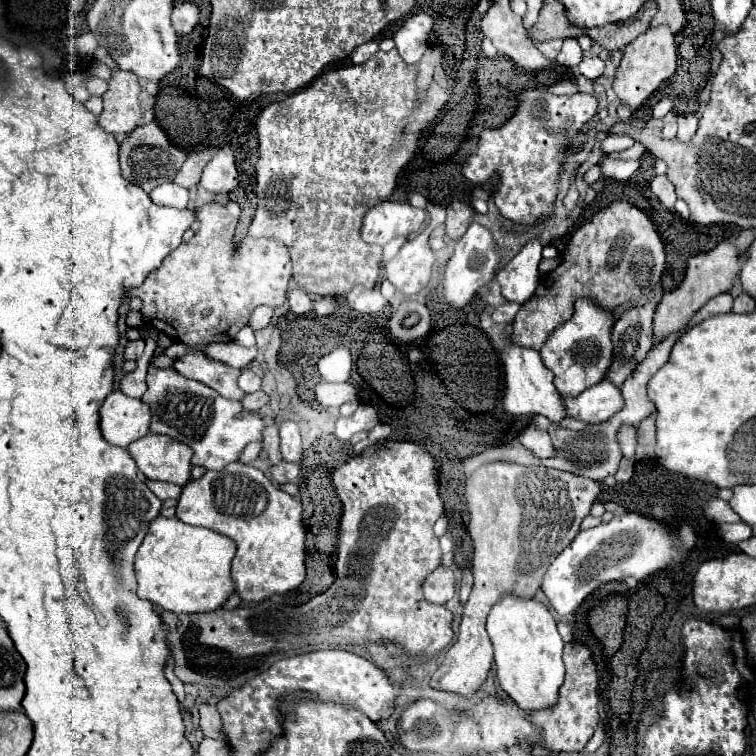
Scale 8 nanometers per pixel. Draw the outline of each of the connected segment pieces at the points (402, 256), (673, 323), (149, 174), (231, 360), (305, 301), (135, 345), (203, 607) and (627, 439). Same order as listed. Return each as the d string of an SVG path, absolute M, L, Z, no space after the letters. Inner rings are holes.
M427 232L405 242L393 260L385 264L387 280L405 296L421 292L429 278L435 262L435 254L429 246Z
M721 242L707 254L689 258L683 282L675 290L667 292L657 304L655 318L653 318L653 346L657 346L669 334L685 330L701 306L705 306L717 294L731 290L731 284L737 274L739 274L739 252L731 242Z
M149 122L149 124L135 128L127 136L127 140L119 148L119 158L121 158L119 160L121 162L121 174L125 176L125 180L129 180L135 186L141 186L145 192L151 192L155 186L159 186L163 182L171 182L173 176L177 176L179 162L187 158L187 152L173 146L169 142L169 138L165 138L165 132L155 122ZM143 160L153 162L153 164L149 164L149 168L147 166L143 168Z
M225 342L225 344L209 344L203 350L209 358L219 360L223 364L229 364L233 368L245 368L257 354L255 348L243 348L237 342Z
M303 288L289 290L287 292L287 302L289 302L289 306L291 306L291 310L295 314L305 314L307 310L313 308L313 300L311 300L311 296Z
M143 340L129 342L127 348L125 348L125 360L137 360L137 358L141 358L143 348L145 348L145 342Z
M157 516L145 540L141 542L137 556L135 556L135 576L139 582L137 596L145 598L165 610L177 612L177 614L193 614L193 612L209 612L219 608L227 596L235 590L235 584L231 580L231 560L235 556L235 542L223 534L197 528L197 526L187 526L177 518L165 518Z
M621 428L617 433L617 438L621 446L621 452L624 457L632 458L635 455L637 445L637 436L635 436L635 428Z

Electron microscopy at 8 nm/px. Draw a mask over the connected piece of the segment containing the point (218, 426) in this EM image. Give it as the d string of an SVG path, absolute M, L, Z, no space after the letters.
M149 366L147 392L141 400L151 404L151 430L189 444L195 452L193 464L205 466L207 470L221 470L235 462L249 442L263 440L263 432L267 428L265 420L257 412L249 412L239 402L219 396L213 388L185 378L183 374L175 372L175 368Z

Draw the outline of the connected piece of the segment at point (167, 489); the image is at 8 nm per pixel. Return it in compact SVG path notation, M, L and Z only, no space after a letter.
M147 480L147 486L151 488L161 500L167 500L167 498L177 500L179 494L181 494L181 486L169 484L169 482L153 482L153 480Z

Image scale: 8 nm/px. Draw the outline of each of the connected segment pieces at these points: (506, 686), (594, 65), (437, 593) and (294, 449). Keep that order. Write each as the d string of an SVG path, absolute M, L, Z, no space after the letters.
M509 592L491 608L487 632L495 648L497 678L501 688L525 710L553 706L557 702L557 690L563 684L565 666L561 660L563 640L549 608L535 598L521 600Z
M585 56L579 64L579 72L589 80L597 80L603 74L603 70L605 70L605 62L597 56Z
M439 566L435 572L431 572L423 582L425 600L431 604L447 604L457 590L457 580L451 568Z
M283 422L279 426L279 436L281 436L283 460L299 460L299 454L303 454L303 444L301 444L301 434L297 424Z

